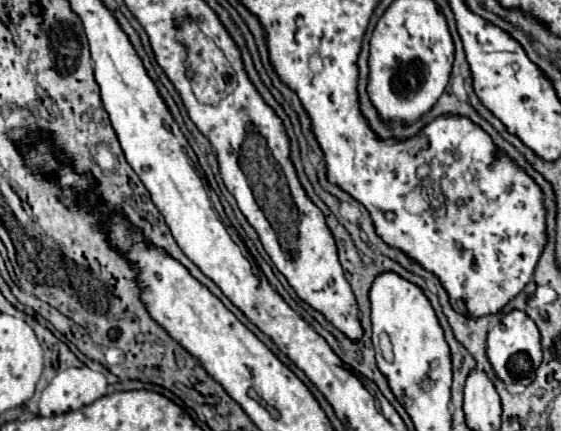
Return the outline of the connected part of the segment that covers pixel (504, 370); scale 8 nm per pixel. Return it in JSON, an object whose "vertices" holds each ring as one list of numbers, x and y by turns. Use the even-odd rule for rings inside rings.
{"vertices":[[514,309,510,313,506,313,500,321,498,327,494,327,490,333,488,333,488,359,492,363,492,367,496,369,498,377,506,383,506,385,512,385,512,383,528,383,528,377,522,377,522,375,512,375,512,371,508,369,508,361,514,357,514,355,526,355,528,357,528,369,536,369,542,361,542,353,540,353,540,333,538,333,538,327,536,323,528,317,526,311,520,311,520,309]]}

